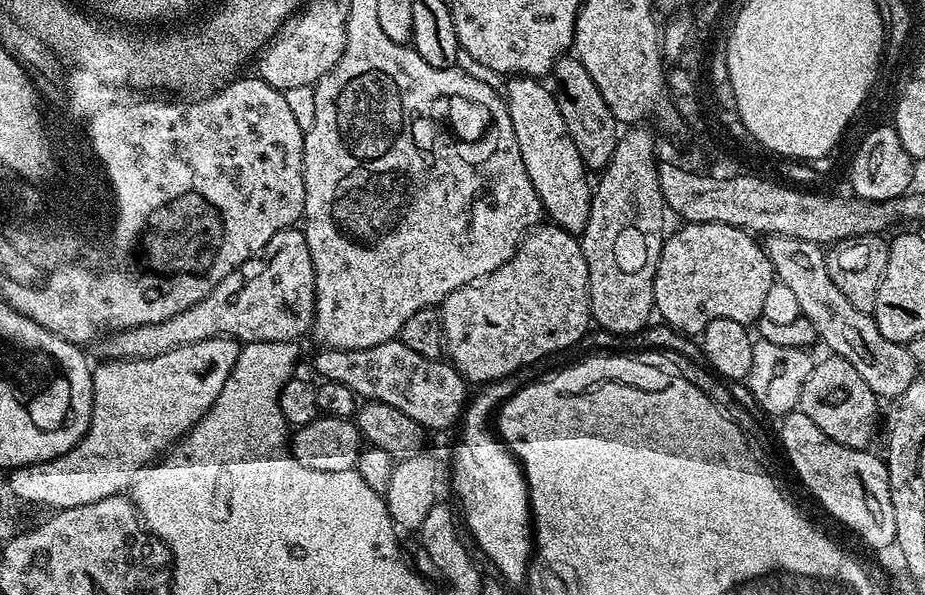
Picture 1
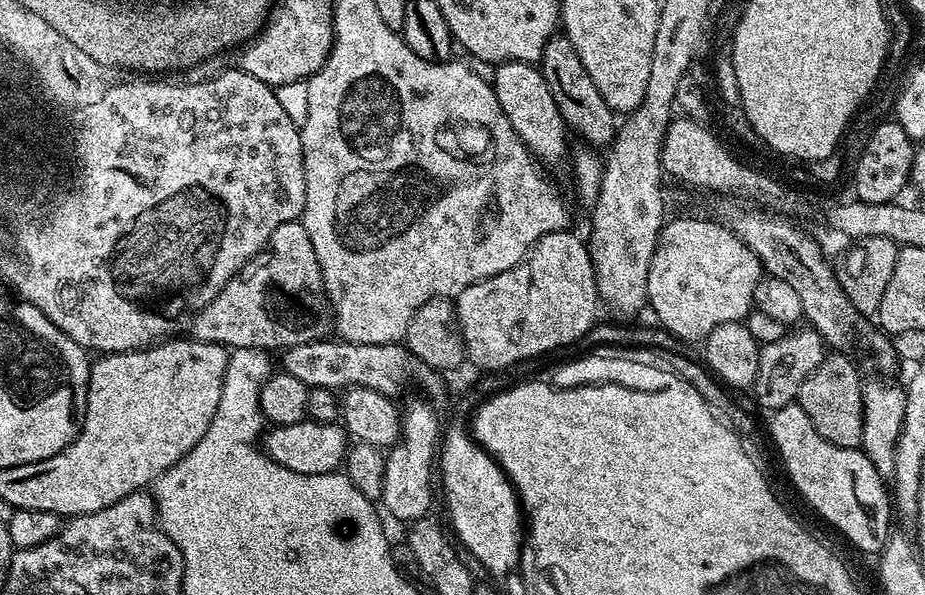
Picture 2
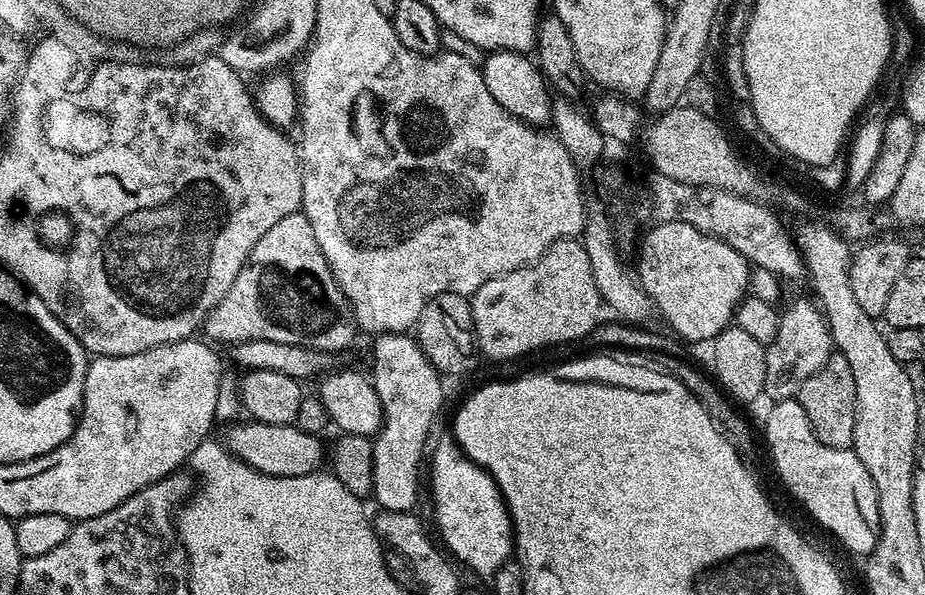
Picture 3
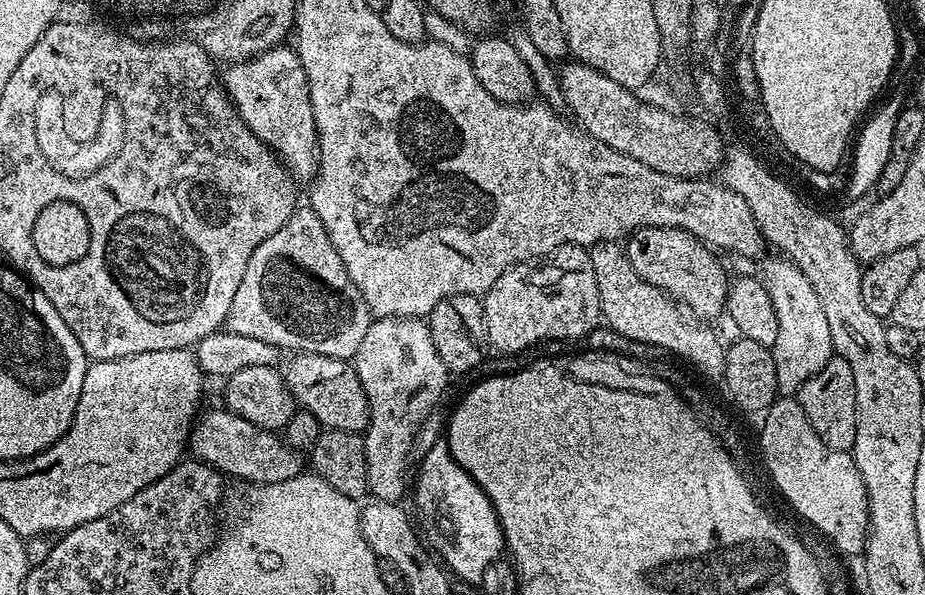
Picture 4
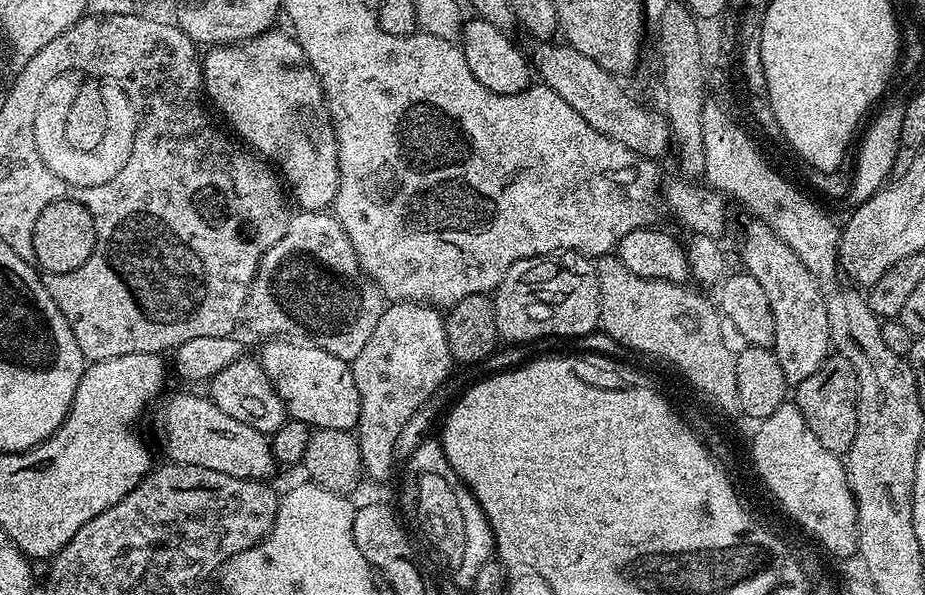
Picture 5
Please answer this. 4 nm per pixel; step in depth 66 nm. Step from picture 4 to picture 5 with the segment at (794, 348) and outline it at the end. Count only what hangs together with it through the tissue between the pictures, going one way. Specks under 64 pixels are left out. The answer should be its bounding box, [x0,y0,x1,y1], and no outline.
[740,222,832,386]

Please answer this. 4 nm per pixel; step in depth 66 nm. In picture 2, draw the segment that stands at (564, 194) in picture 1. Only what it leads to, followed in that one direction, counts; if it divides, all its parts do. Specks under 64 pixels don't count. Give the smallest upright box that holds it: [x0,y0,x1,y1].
[491,60,570,165]

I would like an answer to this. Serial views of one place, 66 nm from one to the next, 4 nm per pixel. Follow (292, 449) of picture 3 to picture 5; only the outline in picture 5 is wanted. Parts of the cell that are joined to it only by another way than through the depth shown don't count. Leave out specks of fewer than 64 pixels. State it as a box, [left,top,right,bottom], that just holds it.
[160,392,278,481]

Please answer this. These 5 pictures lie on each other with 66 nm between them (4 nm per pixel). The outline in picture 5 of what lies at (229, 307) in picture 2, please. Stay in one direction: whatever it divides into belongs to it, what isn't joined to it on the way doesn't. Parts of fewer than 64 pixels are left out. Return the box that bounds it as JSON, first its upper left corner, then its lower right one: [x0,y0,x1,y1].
[243,211,386,362]

